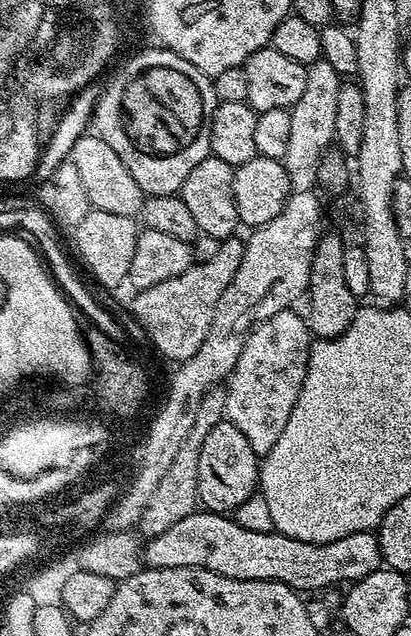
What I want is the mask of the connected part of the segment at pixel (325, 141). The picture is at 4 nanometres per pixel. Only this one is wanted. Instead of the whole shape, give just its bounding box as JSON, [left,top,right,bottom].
[283,58,343,173]

